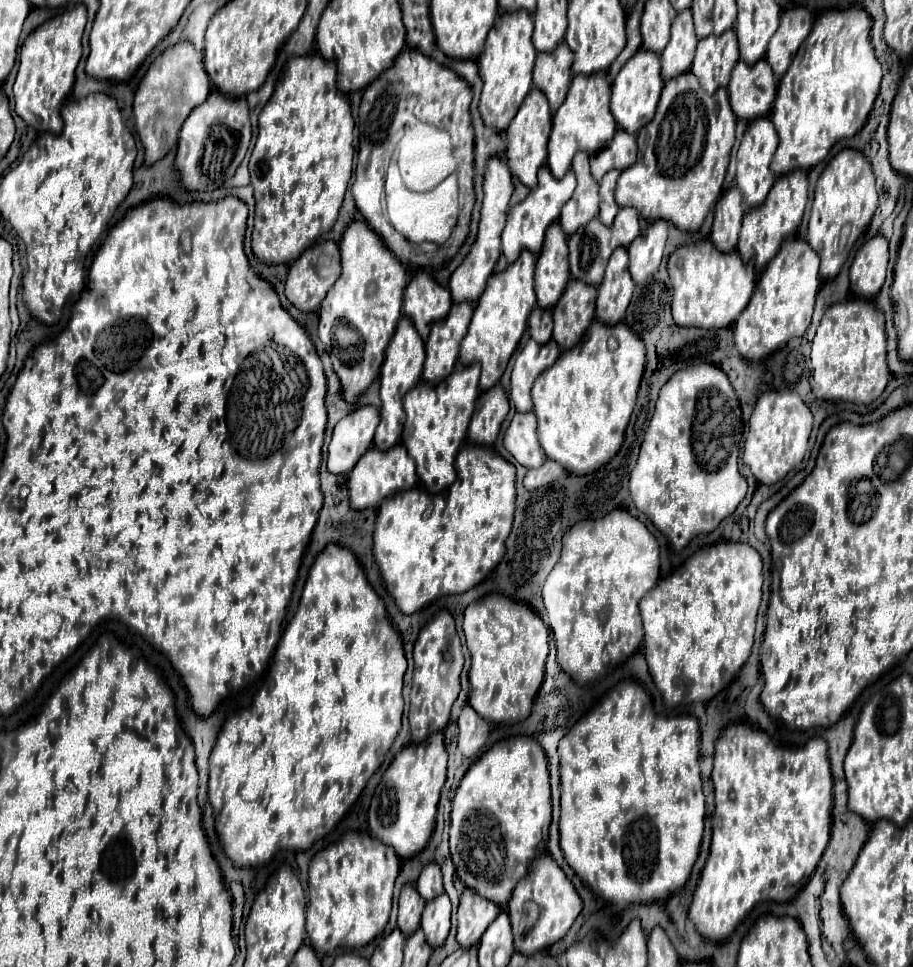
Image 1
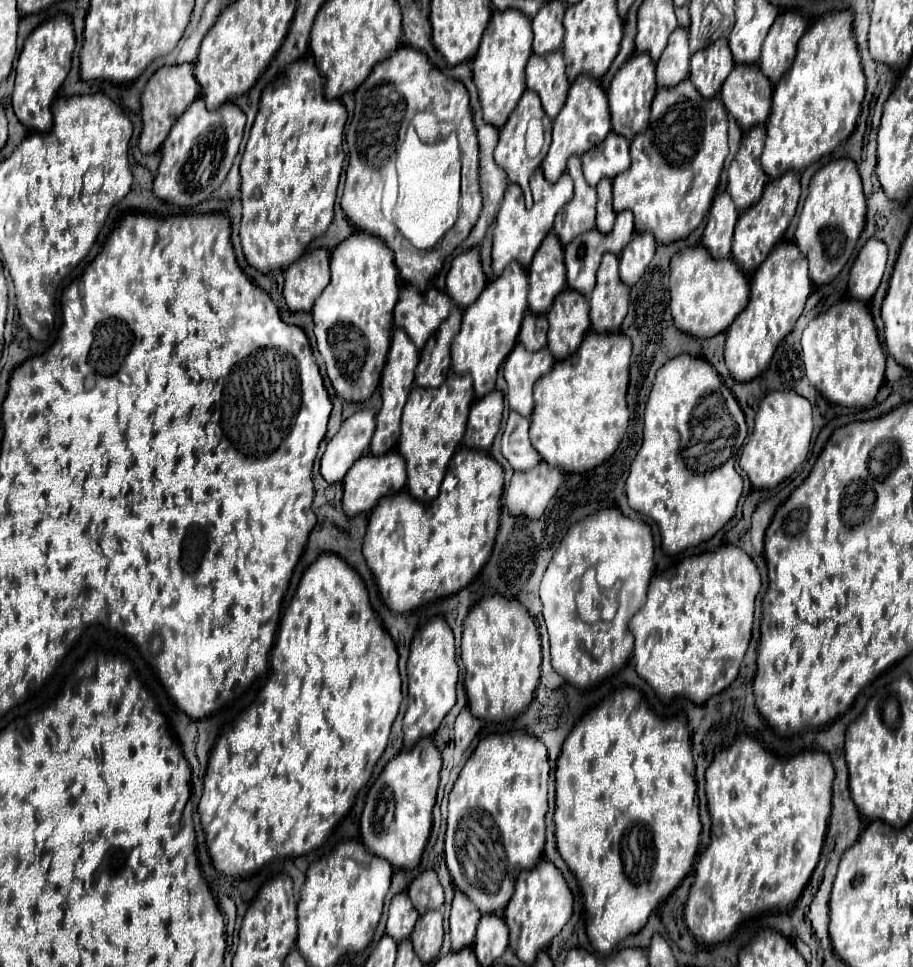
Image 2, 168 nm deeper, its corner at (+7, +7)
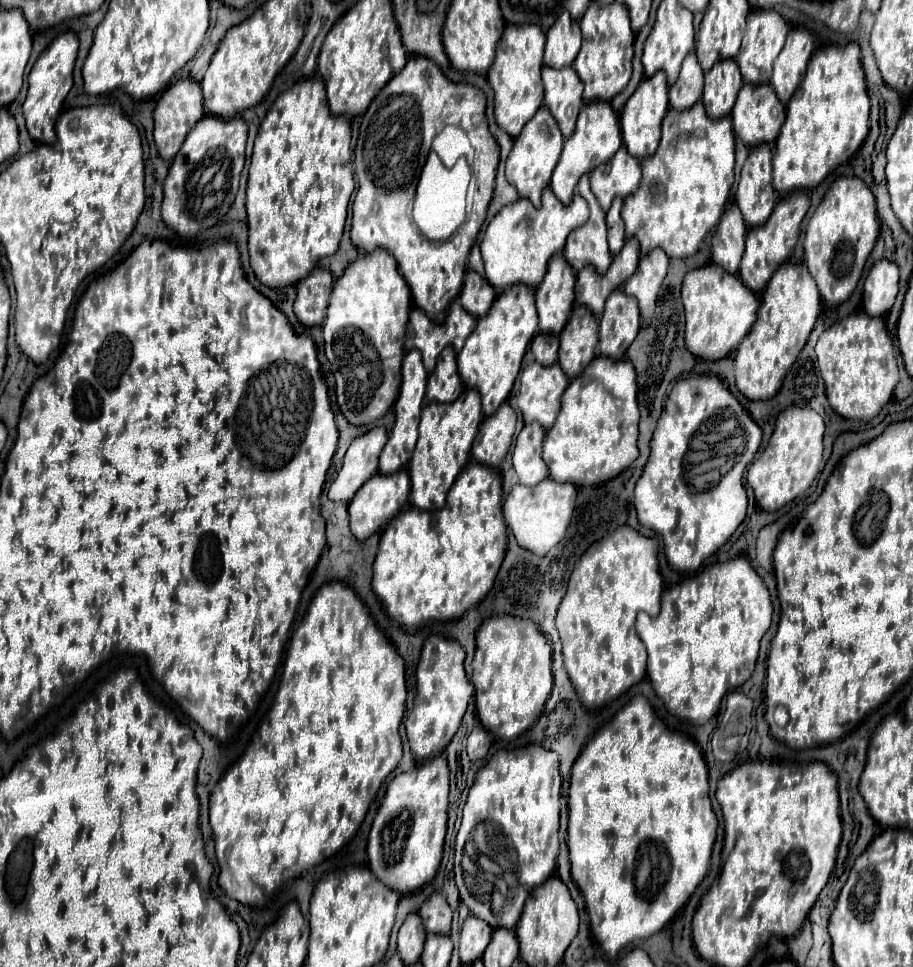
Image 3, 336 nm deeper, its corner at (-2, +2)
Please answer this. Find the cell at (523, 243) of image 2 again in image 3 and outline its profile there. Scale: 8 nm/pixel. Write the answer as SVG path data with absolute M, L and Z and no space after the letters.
M545 188L541 198L541 208L533 208L529 200L519 198L513 204L507 204L497 212L497 216L487 226L487 232L481 242L481 254L485 260L485 276L495 290L503 290L511 284L523 282L531 288L537 288L547 270L547 260L563 250L565 240L571 230L585 224L589 218L589 206L583 196L575 194L569 204L563 204L555 198L551 188Z

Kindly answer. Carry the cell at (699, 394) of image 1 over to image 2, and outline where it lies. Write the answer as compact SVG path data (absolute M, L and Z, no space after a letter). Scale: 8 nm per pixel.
M678 355L656 373L644 411L644 441L632 461L630 475L626 479L626 495L628 505L634 511L652 517L658 523L664 553L676 555L712 539L734 517L742 493L742 477L736 473L734 463L746 435L748 425L736 397L708 361Z

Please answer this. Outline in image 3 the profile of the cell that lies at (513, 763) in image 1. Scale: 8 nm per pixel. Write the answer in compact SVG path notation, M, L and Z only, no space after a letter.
M537 744L511 752L497 750L475 774L457 832L455 884L467 908L493 928L515 928L529 892L555 872L559 854L559 790L561 774L557 754Z

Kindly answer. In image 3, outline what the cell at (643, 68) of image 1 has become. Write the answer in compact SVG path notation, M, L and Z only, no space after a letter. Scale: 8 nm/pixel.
M655 72L649 78L643 78L637 90L633 92L633 98L625 102L625 108L621 110L621 134L623 134L623 144L625 148L635 156L635 158L647 158L657 150L659 138L661 138L661 120L665 112L669 110L669 84L665 80L663 72Z

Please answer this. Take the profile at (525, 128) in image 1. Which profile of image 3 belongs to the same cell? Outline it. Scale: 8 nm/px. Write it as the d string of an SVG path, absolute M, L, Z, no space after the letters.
M545 106L537 110L537 114L529 120L529 124L525 124L525 128L521 130L521 136L517 136L513 142L511 154L505 164L507 182L517 188L519 196L529 198L537 208L541 206L541 190L549 184L553 168L561 156L561 148L563 148L563 134L559 132L555 118Z

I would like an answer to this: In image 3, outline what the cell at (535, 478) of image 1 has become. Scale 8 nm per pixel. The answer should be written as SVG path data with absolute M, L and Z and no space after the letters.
M545 478L535 486L517 484L505 498L503 514L519 546L539 556L547 554L565 536L565 530L573 516L575 496L577 496L577 488L573 484L557 484L551 478Z

